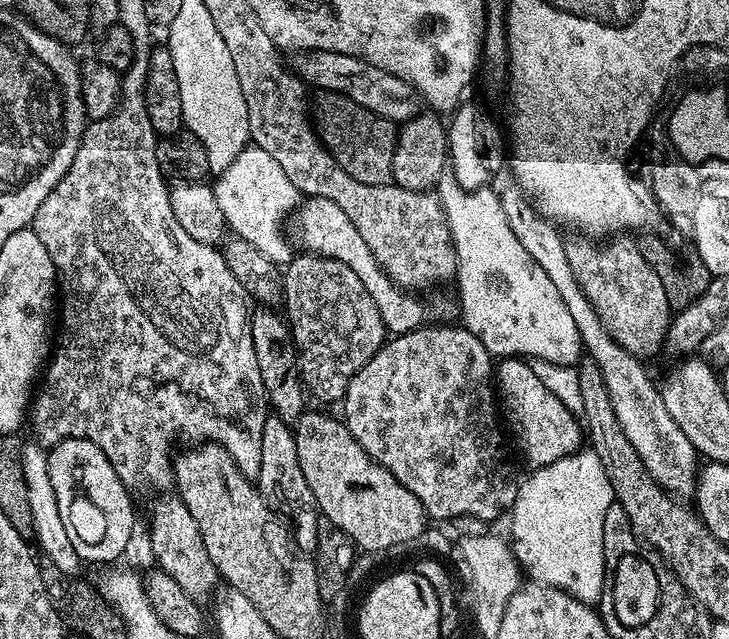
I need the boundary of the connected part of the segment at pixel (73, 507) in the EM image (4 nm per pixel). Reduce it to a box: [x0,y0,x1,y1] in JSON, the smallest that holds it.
[48,438,136,566]

